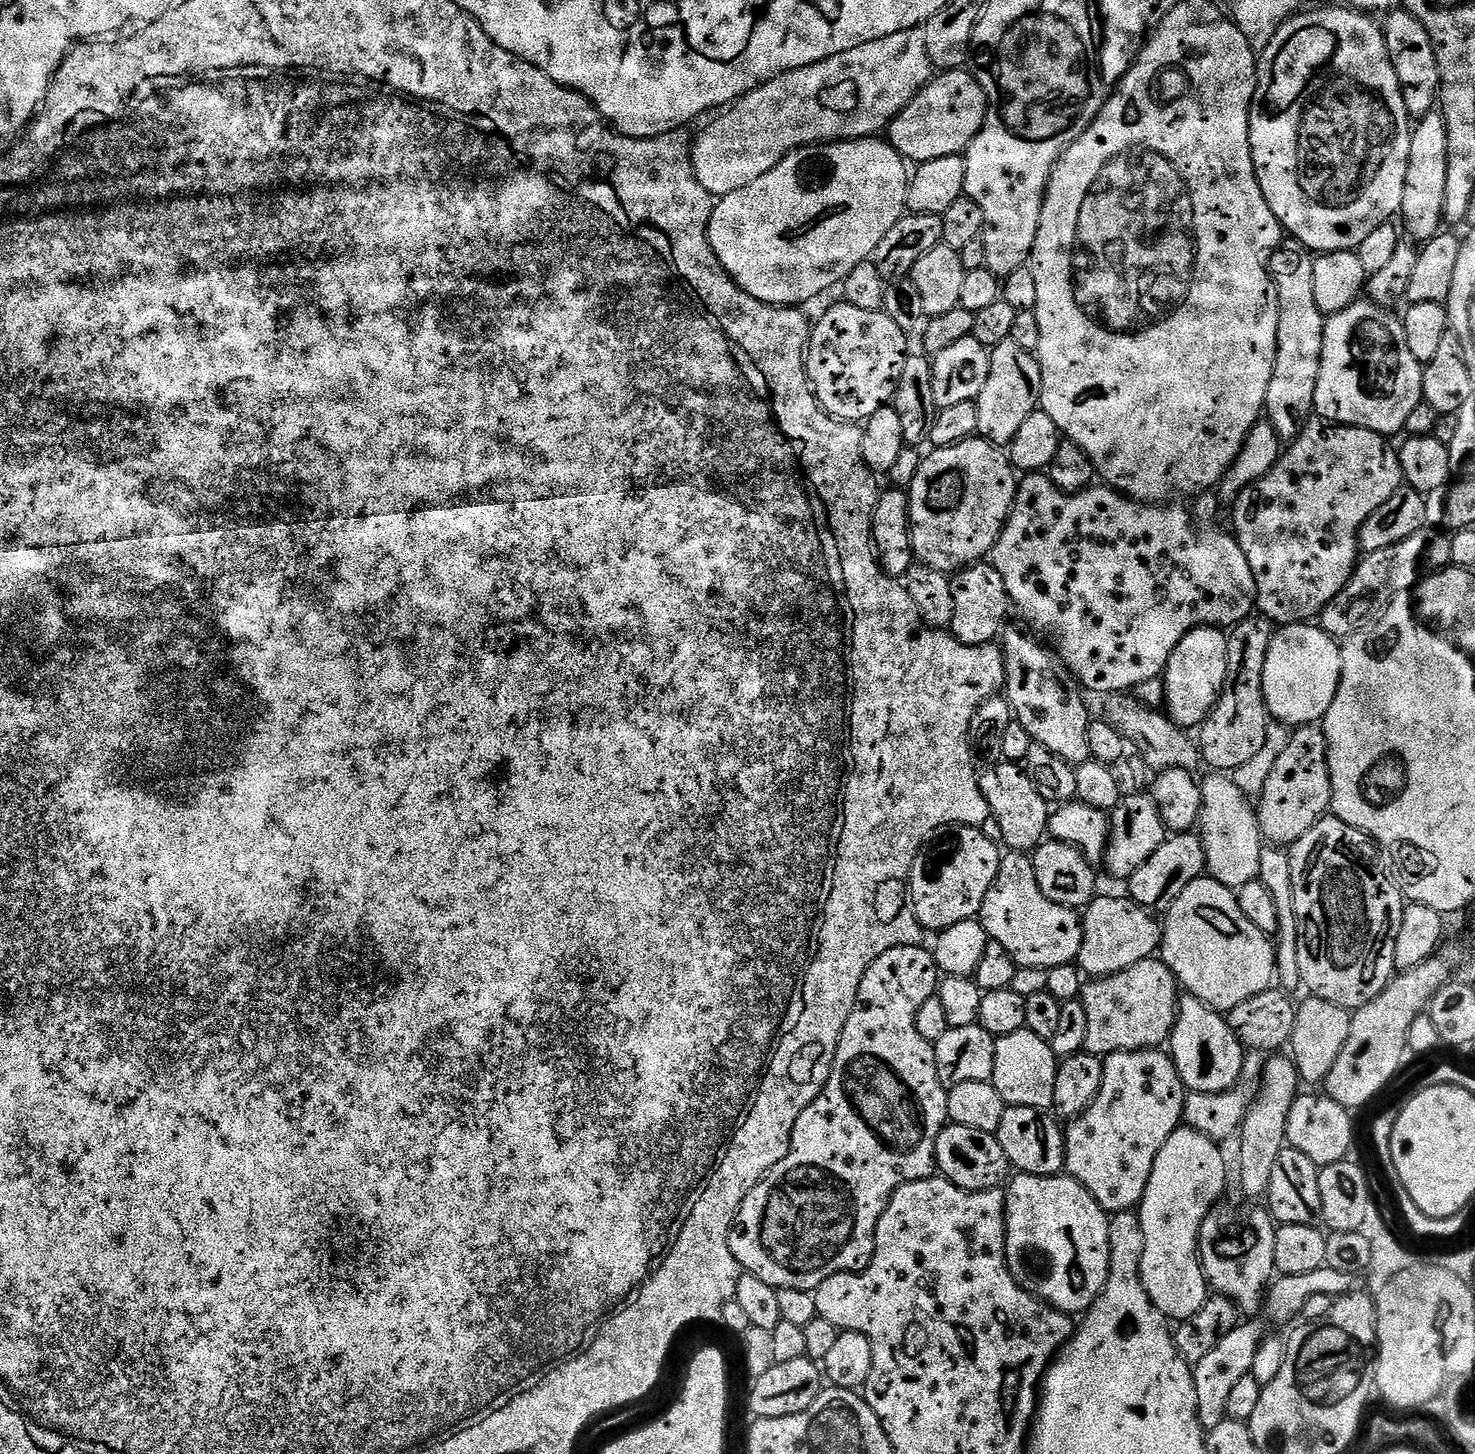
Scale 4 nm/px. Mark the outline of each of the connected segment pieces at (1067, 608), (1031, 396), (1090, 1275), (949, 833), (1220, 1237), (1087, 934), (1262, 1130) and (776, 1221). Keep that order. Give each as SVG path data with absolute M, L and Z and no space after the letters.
M1028 474L1019 481L1012 512L1004 523L998 542L992 548L990 563L1001 575L1002 586L1005 587L1009 605L1014 609L1015 615L1017 612L1037 637L1045 641L1052 640L1048 642L1061 665L1067 671L1069 668L1076 675L1077 682L1092 692L1128 694L1138 689L1142 683L1159 680L1163 677L1170 654L1174 654L1178 642L1182 642L1186 634L1196 628L1231 630L1253 615L1256 608L1254 576L1250 574L1250 562L1246 562L1246 554L1242 554L1242 546L1236 541L1235 535L1215 532L1217 529L1212 526L1199 528L1187 507L1176 507L1180 506L1149 506L1107 486L1084 488L1081 492L1063 492L1058 486L1054 486L1054 482L1046 474Z
M1012 339L1002 342L990 352L990 372L986 374L986 386L982 386L982 394L975 400L978 406L979 439L989 440L997 446L1011 444L1014 434L1030 418L1030 414L1038 411L1040 389L1042 388L1042 370L1033 353L1022 350L1018 342Z
M1013 1175L1004 1194L1004 1259L1010 1274L1037 1300L1073 1318L1088 1311L1110 1274L1109 1213L1073 1176Z
M948 824L945 828L939 828L921 846L910 877L910 907L920 925L929 933L939 934L950 926L958 926L958 922L977 919L982 902L1000 869L1001 855L1001 845L990 842L990 838L986 838L980 828L971 828L965 824Z
M1217 1206L1205 1216L1200 1227L1200 1265L1209 1289L1236 1303L1237 1309L1261 1307L1270 1281L1277 1275L1274 1238L1277 1225L1267 1207L1256 1206L1244 1220L1232 1216L1225 1206Z
M1097 895L1087 908L1083 909L1084 933L1082 934L1082 950L1078 957L1079 971L1088 978L1101 976L1113 976L1126 966L1134 966L1134 962L1153 959L1157 955L1162 939L1162 924L1159 919L1155 920L1153 913L1140 904L1136 904L1131 898L1124 896Z
M1272 1054L1263 1061L1256 1099L1248 1108L1238 1133L1240 1140L1240 1188L1256 1200L1267 1197L1270 1173L1274 1171L1274 1158L1282 1154L1287 1145L1286 1118L1290 1118L1290 1106L1294 1106L1302 1081L1296 1073L1291 1055Z
M915 944L914 946L898 946L894 950L886 950L886 954L882 954L882 958L873 962L870 970L866 970L866 974L862 978L862 986L858 986L858 998L854 1010L842 1030L842 1038L838 1042L838 1050L832 1063L832 1073L826 1086L820 1091L818 1098L814 1098L814 1102L810 1102L810 1106L806 1106L806 1110L802 1110L798 1122L794 1122L792 1141L786 1158L782 1158L782 1162L778 1162L778 1166L774 1166L768 1171L762 1183L754 1186L754 1190L750 1190L750 1194L742 1202L735 1222L732 1223L728 1245L734 1258L747 1275L762 1278L762 1282L777 1289L789 1288L790 1290L812 1292L822 1282L826 1282L826 1278L830 1278L834 1274L862 1271L863 1268L868 1267L868 1263L872 1260L876 1249L878 1222L884 1211L888 1209L888 1203L893 1194L903 1184L928 1180L937 1171L936 1143L938 1134L942 1134L942 1130L949 1123L946 1110L948 1089L938 1078L936 1050L933 1041L922 1038L922 1034L918 1034L916 1025L918 1010L922 1010L923 1004L930 997L937 995L938 985L942 979L942 973L936 967L935 955L929 949L927 952L926 949L927 947Z

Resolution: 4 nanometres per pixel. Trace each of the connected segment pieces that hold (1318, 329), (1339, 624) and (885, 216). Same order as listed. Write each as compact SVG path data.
M1281 246L1268 257L1268 274L1276 283L1278 294L1278 346L1274 358L1274 374L1266 390L1264 412L1274 426L1281 441L1296 439L1304 425L1313 419L1316 403L1314 390L1318 390L1318 370L1322 362L1324 321L1318 302L1314 302L1314 256L1303 246Z
M1422 526L1410 538L1386 546L1386 550L1367 553L1352 571L1348 584L1321 610L1318 627L1337 641L1343 642L1361 627L1360 624L1376 607L1387 605L1400 592L1411 592L1425 574L1451 565L1450 539L1443 531Z
M884 138L838 140L798 148L795 152L789 152L786 158L782 158L782 162L778 162L774 170L762 174L758 182L750 182L750 186L738 193L738 200L748 207L748 212L752 215L753 226L760 228L764 224L766 235L784 236L788 231L801 232L804 235L793 238L792 256L784 252L782 245L764 240L760 232L753 234L752 245L740 244L744 236L740 233L740 208L736 205L735 195L715 201L708 223L708 241L728 275L733 278L739 277L739 272L746 271L752 260L757 260L756 268L764 280L788 284L793 276L796 281L792 284L791 303L800 306L808 295L816 296L819 292L834 287L836 283L837 287L859 263L875 257L878 242L882 242L882 238L890 234L896 221L905 215L909 179L909 165Z

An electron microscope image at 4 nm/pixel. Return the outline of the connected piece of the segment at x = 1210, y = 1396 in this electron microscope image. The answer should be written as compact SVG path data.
M1250 1320L1237 1323L1237 1326L1213 1350L1210 1350L1202 1361L1193 1365L1195 1394L1198 1395L1199 1422L1205 1431L1212 1431L1215 1426L1227 1419L1226 1401L1234 1390L1234 1385L1248 1376L1253 1368L1254 1358L1266 1340L1268 1331L1262 1320Z

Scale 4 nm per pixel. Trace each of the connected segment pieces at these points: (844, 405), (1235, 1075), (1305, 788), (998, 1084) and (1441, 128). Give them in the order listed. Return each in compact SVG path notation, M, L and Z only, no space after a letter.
M839 303L811 325L806 353L808 383L829 416L863 422L874 410L891 405L902 366L910 355L909 337L882 310L860 310L850 303Z
M1185 995L1178 1005L1176 1025L1172 1028L1170 1055L1178 1074L1182 1078L1184 1087L1189 1093L1218 1094L1219 1092L1228 1092L1240 1083L1244 1073L1246 1049L1241 1044L1240 1039L1230 1030L1227 1019L1221 1013L1215 1012L1210 1006L1206 1006L1206 1002Z
M1300 726L1291 733L1278 760L1270 767L1265 788L1255 805L1260 833L1272 846L1291 846L1317 822L1329 815L1332 807L1332 787L1328 769L1328 747L1323 727Z
M1024 1027L1014 1034L999 1037L994 1050L994 1070L991 1084L1002 1094L1005 1105L1030 1106L1041 1110L1051 1109L1054 1102L1054 1078L1058 1058L1054 1054L1051 1043L1029 1028Z
M1439 110L1427 112L1415 121L1410 142L1410 162L1406 166L1406 190L1402 190L1402 206L1399 215L1404 216L1403 231L1413 241L1423 242L1441 231L1444 215L1442 201L1446 199L1446 122Z

